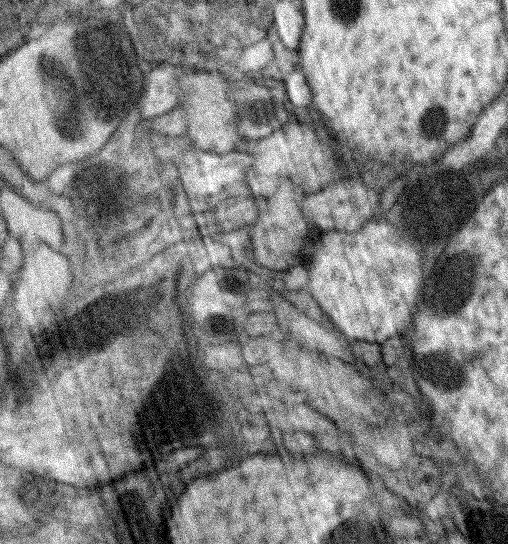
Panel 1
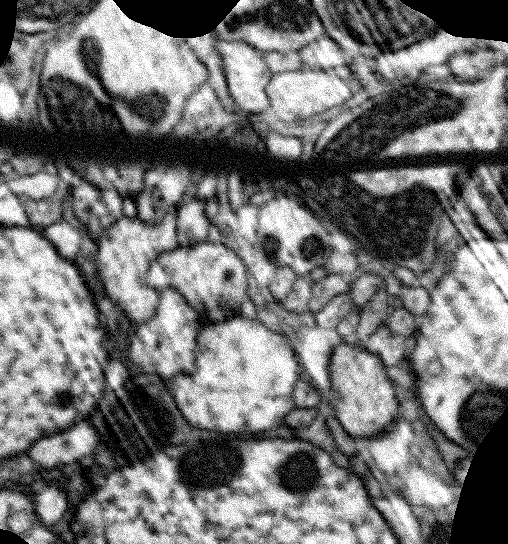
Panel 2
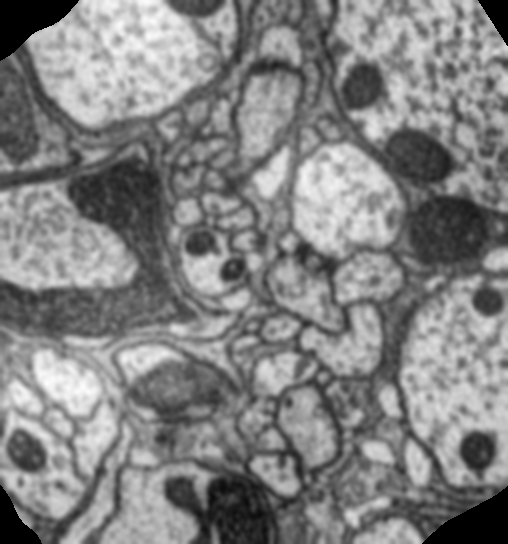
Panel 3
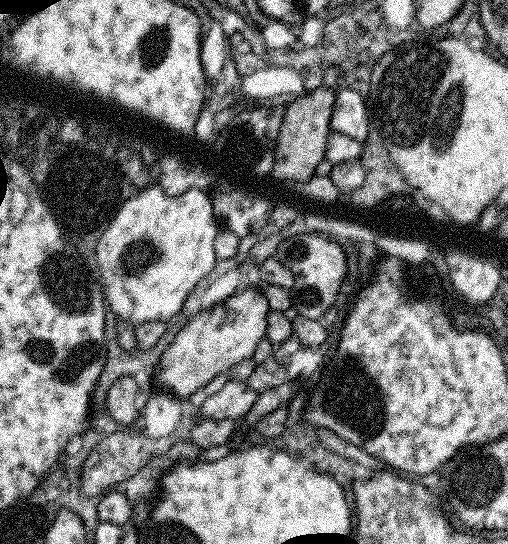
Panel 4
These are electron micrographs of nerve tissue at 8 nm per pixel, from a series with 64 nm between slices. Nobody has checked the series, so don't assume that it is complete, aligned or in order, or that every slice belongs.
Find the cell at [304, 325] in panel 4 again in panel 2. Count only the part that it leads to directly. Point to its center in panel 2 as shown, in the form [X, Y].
[338, 264]

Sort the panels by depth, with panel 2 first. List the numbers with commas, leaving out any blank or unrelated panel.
2, 3, 1, 4

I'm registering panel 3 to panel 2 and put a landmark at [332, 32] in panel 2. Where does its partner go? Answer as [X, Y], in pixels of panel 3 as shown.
[7, 412]

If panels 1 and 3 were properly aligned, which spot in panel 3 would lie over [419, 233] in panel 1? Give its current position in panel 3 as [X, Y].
[413, 216]

